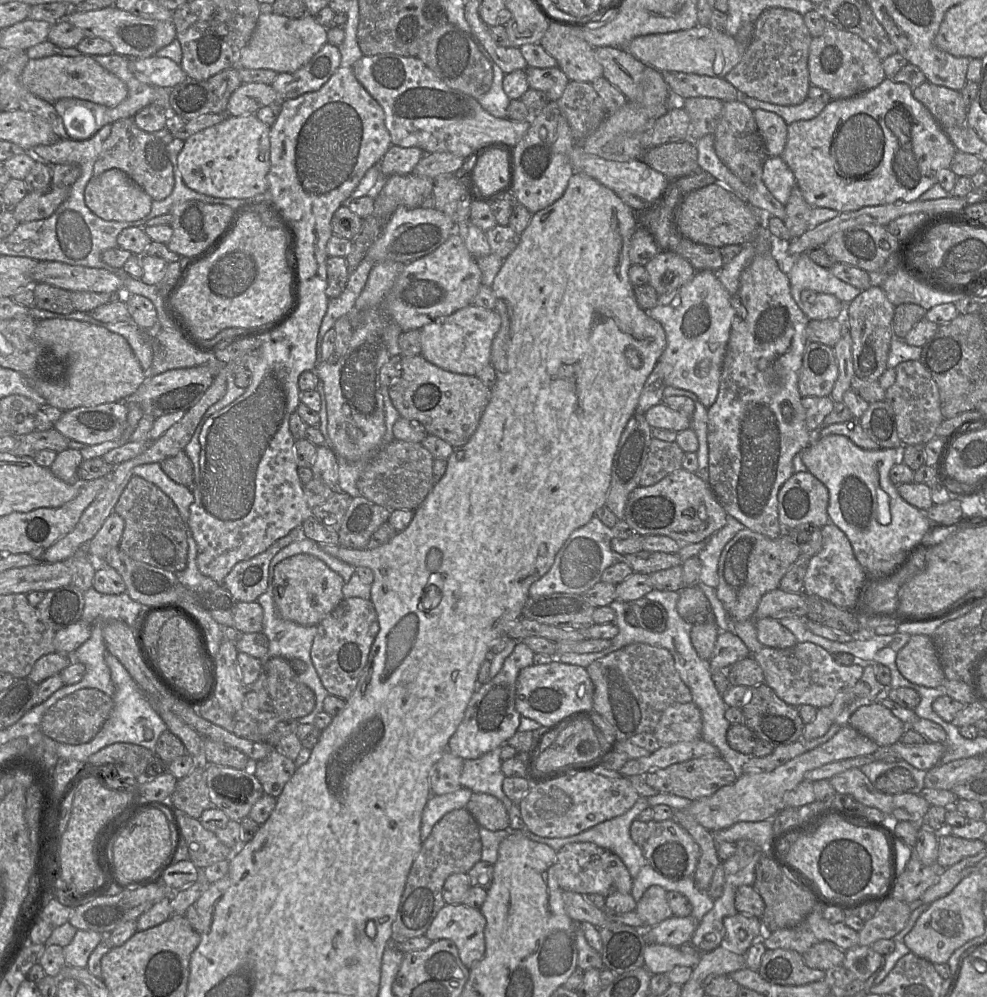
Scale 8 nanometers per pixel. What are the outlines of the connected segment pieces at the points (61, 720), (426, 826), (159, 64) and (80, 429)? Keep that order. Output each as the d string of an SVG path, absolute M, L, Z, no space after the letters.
M96 688L79 689L53 704L41 720L42 733L62 744L79 745L92 740L114 708L112 697Z
M462 787L458 791L445 795L431 795L427 801L421 819L420 837L424 842L434 825L448 812L465 808L473 792Z
M152 55L128 61L135 77L154 88L173 88L187 77L179 64L166 57Z
M111 402L78 407L63 413L54 429L87 446L119 439L127 427L128 407L125 402Z

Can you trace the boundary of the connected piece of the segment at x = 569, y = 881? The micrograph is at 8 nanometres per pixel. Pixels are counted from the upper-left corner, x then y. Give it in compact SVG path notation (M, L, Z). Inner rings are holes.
M590 842L570 843L556 853L554 875L562 891L580 894L627 894L632 889L632 878L622 860L614 853Z

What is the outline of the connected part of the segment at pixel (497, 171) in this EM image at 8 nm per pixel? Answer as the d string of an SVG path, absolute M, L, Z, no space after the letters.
M498 149L478 155L471 173L475 184L487 197L496 195L509 185L510 166L506 154Z

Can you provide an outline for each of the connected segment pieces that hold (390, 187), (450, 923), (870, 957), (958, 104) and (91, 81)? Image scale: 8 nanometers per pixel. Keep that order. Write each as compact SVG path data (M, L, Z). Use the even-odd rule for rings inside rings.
M413 173L391 175L375 197L373 215L381 222L382 229L397 208L421 207L423 200L432 195L434 179Z
M446 904L436 915L425 936L432 942L440 939L452 940L458 949L462 963L470 969L485 954L485 926L486 919L480 910L465 904Z
M857 945L844 951L843 966L855 975L855 979L866 981L875 971L880 972L884 965L885 956L871 946Z
M926 81L913 89L913 96L931 112L942 129L968 125L968 107L960 91Z
M53 55L30 59L21 73L21 84L29 92L52 105L61 99L76 98L115 107L128 96L127 86L121 79L85 55L77 57Z

